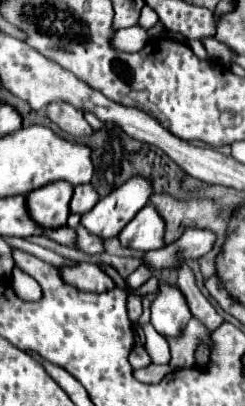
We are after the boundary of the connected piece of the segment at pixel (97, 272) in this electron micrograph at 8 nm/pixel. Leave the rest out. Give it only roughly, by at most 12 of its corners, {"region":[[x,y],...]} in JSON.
{"region":[[96,264],[62,268],[68,284],[90,292],[114,288]]}

